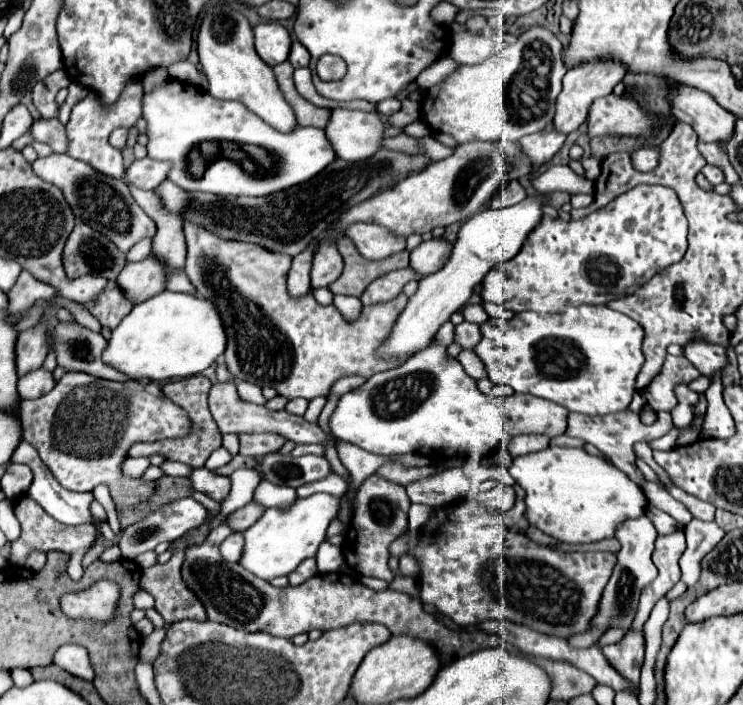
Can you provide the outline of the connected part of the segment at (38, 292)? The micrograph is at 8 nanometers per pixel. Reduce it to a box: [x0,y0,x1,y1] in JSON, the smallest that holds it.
[8,271,56,313]

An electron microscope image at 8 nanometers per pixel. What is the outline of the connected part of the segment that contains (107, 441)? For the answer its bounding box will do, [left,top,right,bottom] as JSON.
[20,371,192,511]

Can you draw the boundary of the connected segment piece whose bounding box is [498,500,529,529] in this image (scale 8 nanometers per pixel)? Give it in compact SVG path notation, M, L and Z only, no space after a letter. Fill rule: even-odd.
M517 500L514 504L514 507L507 511L506 514L498 512L504 518L504 524L508 527L520 527L528 528L529 522L526 521L525 517L526 506L523 501Z

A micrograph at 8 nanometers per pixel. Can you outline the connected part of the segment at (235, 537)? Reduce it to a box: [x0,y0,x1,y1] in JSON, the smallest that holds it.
[220,531,244,561]

